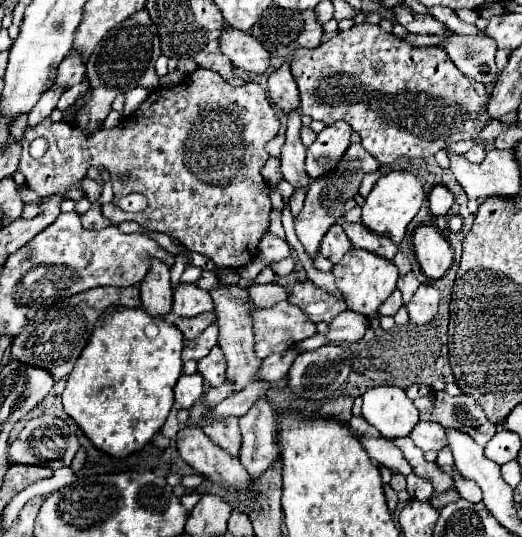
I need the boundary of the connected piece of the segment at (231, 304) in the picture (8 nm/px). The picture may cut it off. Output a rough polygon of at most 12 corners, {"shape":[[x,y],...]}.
{"shape":[[220,281],[210,291],[234,393],[254,379],[250,297]]}

